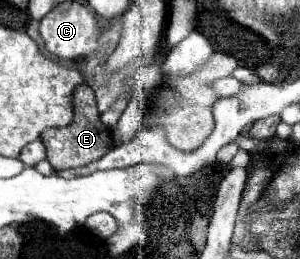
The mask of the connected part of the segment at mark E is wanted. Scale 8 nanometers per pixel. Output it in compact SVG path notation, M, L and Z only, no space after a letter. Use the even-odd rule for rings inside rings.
M87 85L77 87L73 93L73 107L75 107L75 121L71 125L47 129L41 135L41 141L47 147L47 161L53 165L55 171L85 167L111 151L111 131L101 123L101 119L97 119L97 101L93 89Z

